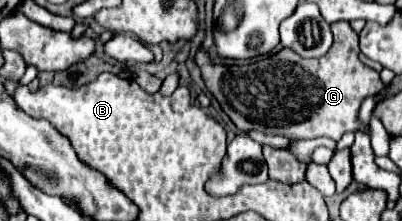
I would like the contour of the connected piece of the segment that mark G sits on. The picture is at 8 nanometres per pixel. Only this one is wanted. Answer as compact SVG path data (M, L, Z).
M346 21L332 23L334 43L324 57L318 59L302 59L290 49L282 49L274 55L262 55L258 59L236 63L236 65L210 65L208 53L202 49L196 53L196 65L202 69L202 79L208 91L216 97L222 111L232 119L232 123L240 131L262 131L266 135L284 135L290 139L316 139L316 137L330 137L338 141L344 133L362 131L370 135L370 127L358 119L360 105L366 97L378 95L386 85L380 81L380 73L370 69L358 59L358 33Z

